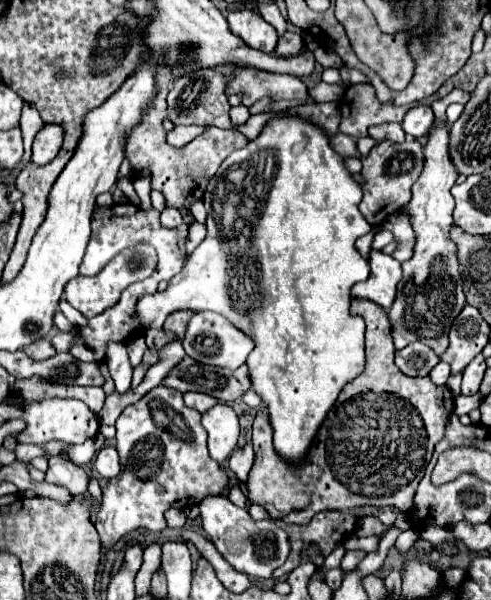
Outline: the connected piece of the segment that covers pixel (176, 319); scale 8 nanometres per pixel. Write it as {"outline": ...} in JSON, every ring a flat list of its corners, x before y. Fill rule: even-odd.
{"outline":[[193,310,175,311,165,320,165,326,163,326,163,328,165,328,165,330,173,330,173,332,179,336,179,340,183,340,183,332,185,332,189,320,195,314,196,312],[177,330,179,330,179,332,177,332]]}

